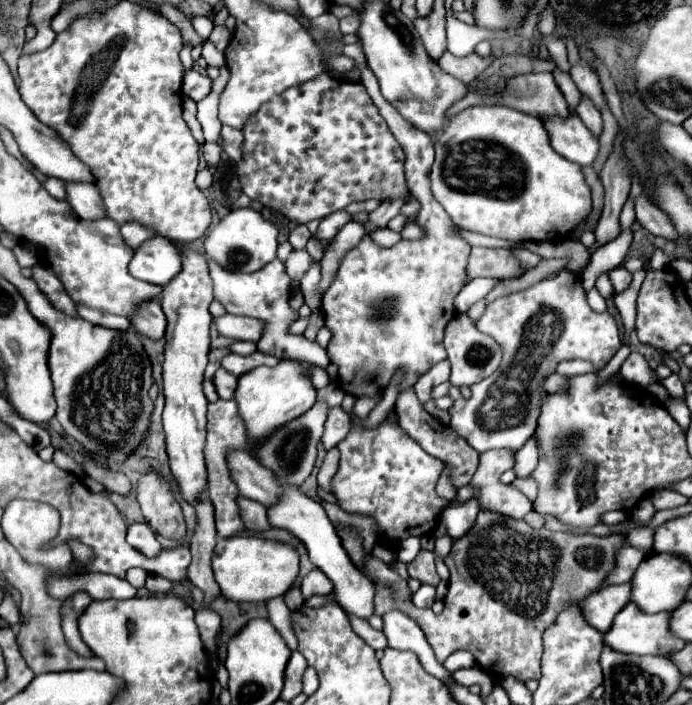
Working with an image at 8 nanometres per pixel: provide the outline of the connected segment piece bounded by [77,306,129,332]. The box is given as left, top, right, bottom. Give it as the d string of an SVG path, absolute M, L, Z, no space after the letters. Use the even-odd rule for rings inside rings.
M77 306L77 314L95 324L95 326L101 326L101 328L109 328L109 330L119 330L119 332L127 332L129 328L129 320L125 320L123 316L115 316L115 314L107 314L107 312L101 312L101 310L93 310L93 308L83 308L83 306Z

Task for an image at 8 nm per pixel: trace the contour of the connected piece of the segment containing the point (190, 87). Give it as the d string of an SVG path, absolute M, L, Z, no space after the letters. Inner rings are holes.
M189 70L183 78L183 94L191 96L195 102L201 102L205 96L211 94L211 78L207 78L205 74L201 72L195 72L195 70Z

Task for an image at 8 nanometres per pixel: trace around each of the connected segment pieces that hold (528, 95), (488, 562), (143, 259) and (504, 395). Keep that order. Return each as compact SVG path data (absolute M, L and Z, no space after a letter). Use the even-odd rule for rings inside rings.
M523 74L523 76L515 76L509 80L507 84L507 92L499 94L499 96L479 96L473 92L467 92L467 96L463 100L459 100L451 110L449 116L455 116L457 112L473 106L473 104L483 104L483 100L487 100L487 104L491 104L491 100L501 100L501 104L507 104L519 112L537 116L537 118L551 118L551 116L559 116L559 118L567 118L569 116L569 106L565 102L565 96L561 94L553 74Z
M479 512L475 526L463 540L457 540L445 558L445 564L451 572L449 578L449 592L445 596L445 610L435 616L429 610L417 610L411 604L411 592L407 588L407 582L397 576L397 572L383 564L381 560L375 560L373 556L367 558L367 570L365 574L373 578L377 584L375 594L375 614L383 616L389 610L401 610L409 618L413 618L421 630L425 632L435 656L439 662L445 662L447 656L451 656L455 650L469 650L477 664L487 674L511 674L519 680L529 680L541 676L541 654L543 654L543 632L557 620L557 614L563 608L569 608L571 604L577 604L579 600L587 598L593 590L597 590L611 570L615 568L615 556L619 548L623 546L625 536L613 534L613 536L571 536L567 532L551 532L551 530L535 530L523 520L511 520L507 516L495 516L491 512ZM381 584L395 584L397 594L393 596L383 588Z
M153 236L145 240L135 250L135 256L129 264L131 276L159 286L167 286L181 268L183 258L179 248L171 244L171 240L163 240L163 236Z
M565 268L555 272L551 280L541 280L527 290L489 302L475 326L501 344L503 362L489 378L471 386L469 400L461 396L459 388L451 386L449 396L453 398L453 406L449 410L449 426L479 454L487 450L517 452L533 436L539 404L547 396L543 380L561 360L581 358L591 362L595 370L603 370L621 348L613 316L609 312L595 312L587 304L581 280Z

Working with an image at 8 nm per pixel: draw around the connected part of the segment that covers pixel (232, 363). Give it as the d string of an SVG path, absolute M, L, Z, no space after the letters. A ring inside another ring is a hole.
M257 350L257 352L249 354L249 356L239 356L239 354L233 354L233 352L231 352L231 354L227 354L227 356L223 358L221 366L223 366L227 372L231 372L231 374L241 376L241 374L245 374L245 372L257 368L257 366L263 366L263 364L265 364L265 366L277 366L279 362L281 362L281 358Z

